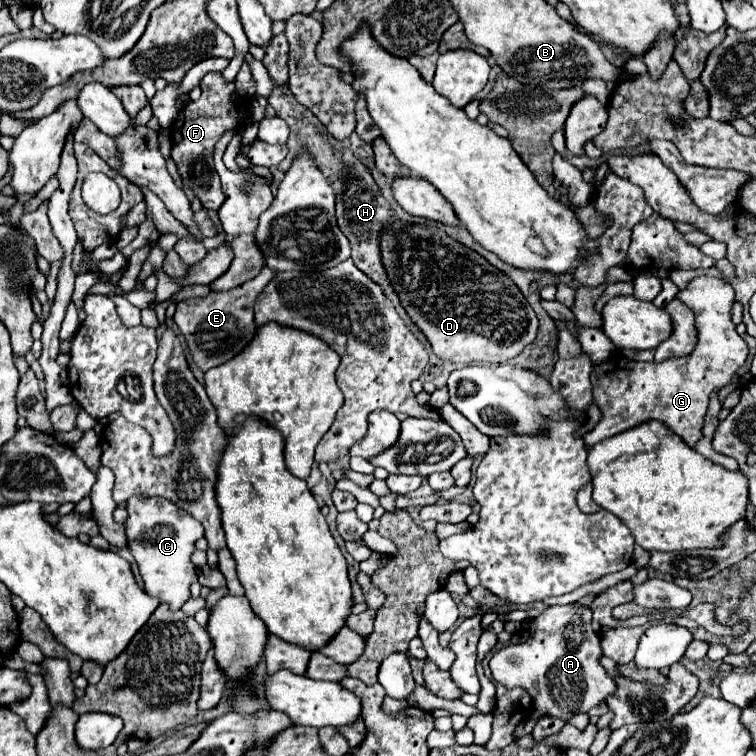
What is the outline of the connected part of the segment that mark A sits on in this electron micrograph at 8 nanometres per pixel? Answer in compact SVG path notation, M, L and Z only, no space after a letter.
M549 606L529 624L529 640L510 644L493 654L489 668L493 678L503 686L521 686L531 694L533 714L517 724L513 738L531 734L541 716L553 716L569 722L571 716L587 712L615 692L615 682L599 664L601 642L591 628L591 610L575 610L575 606Z

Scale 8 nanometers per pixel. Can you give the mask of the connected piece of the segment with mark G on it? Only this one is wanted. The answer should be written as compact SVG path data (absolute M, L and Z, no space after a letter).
M699 276L689 284L687 290L679 292L677 298L683 300L697 316L699 342L695 352L687 358L665 360L663 364L635 362L617 356L595 366L591 372L591 386L593 398L601 408L601 420L583 436L585 448L591 448L605 438L621 434L649 420L663 422L691 448L703 436L701 428L709 406L709 394L715 388L723 388L731 382L735 372L743 366L749 350L731 322L735 294L723 278Z

